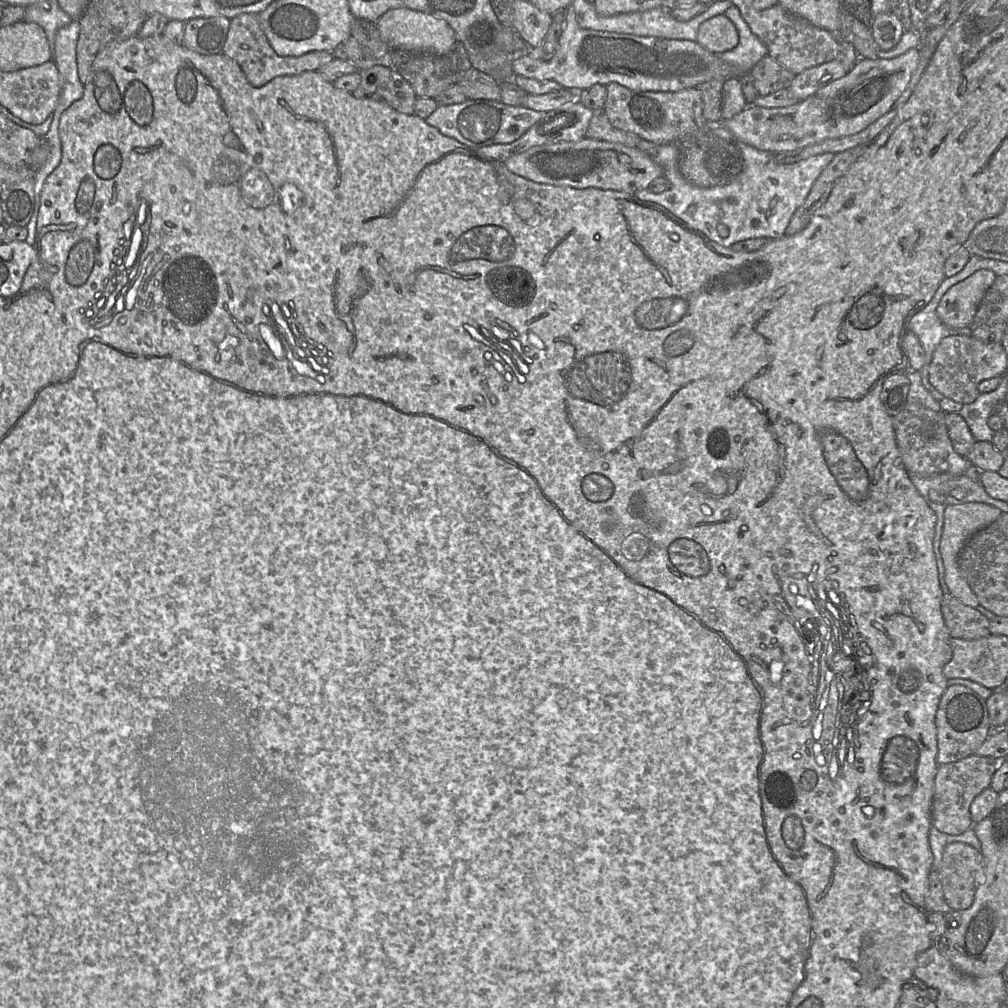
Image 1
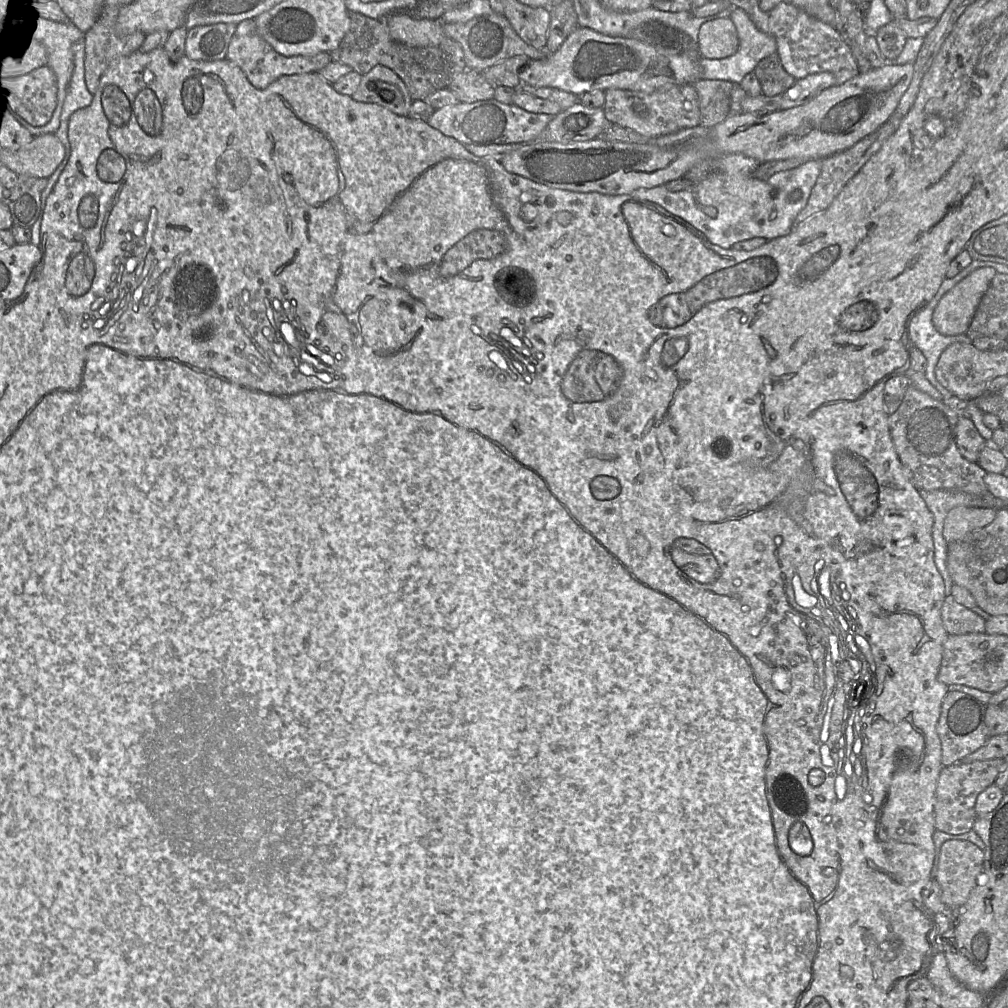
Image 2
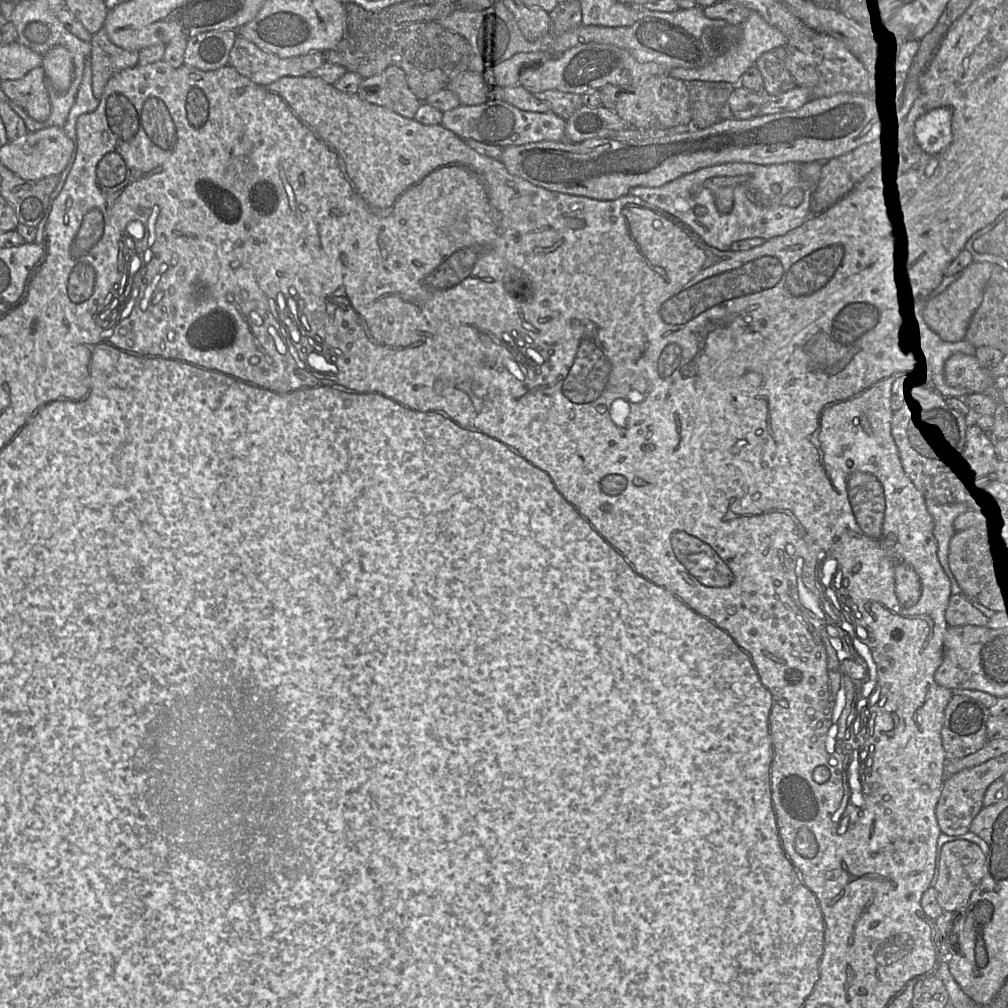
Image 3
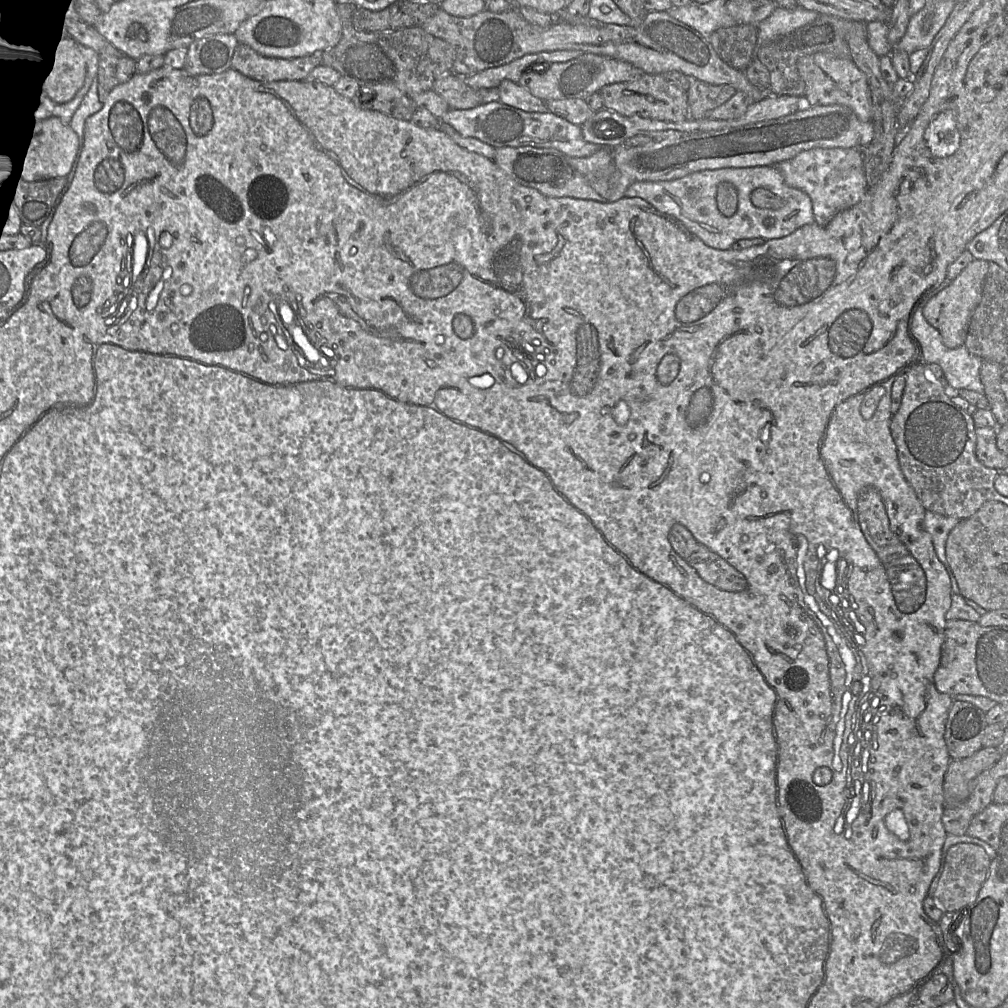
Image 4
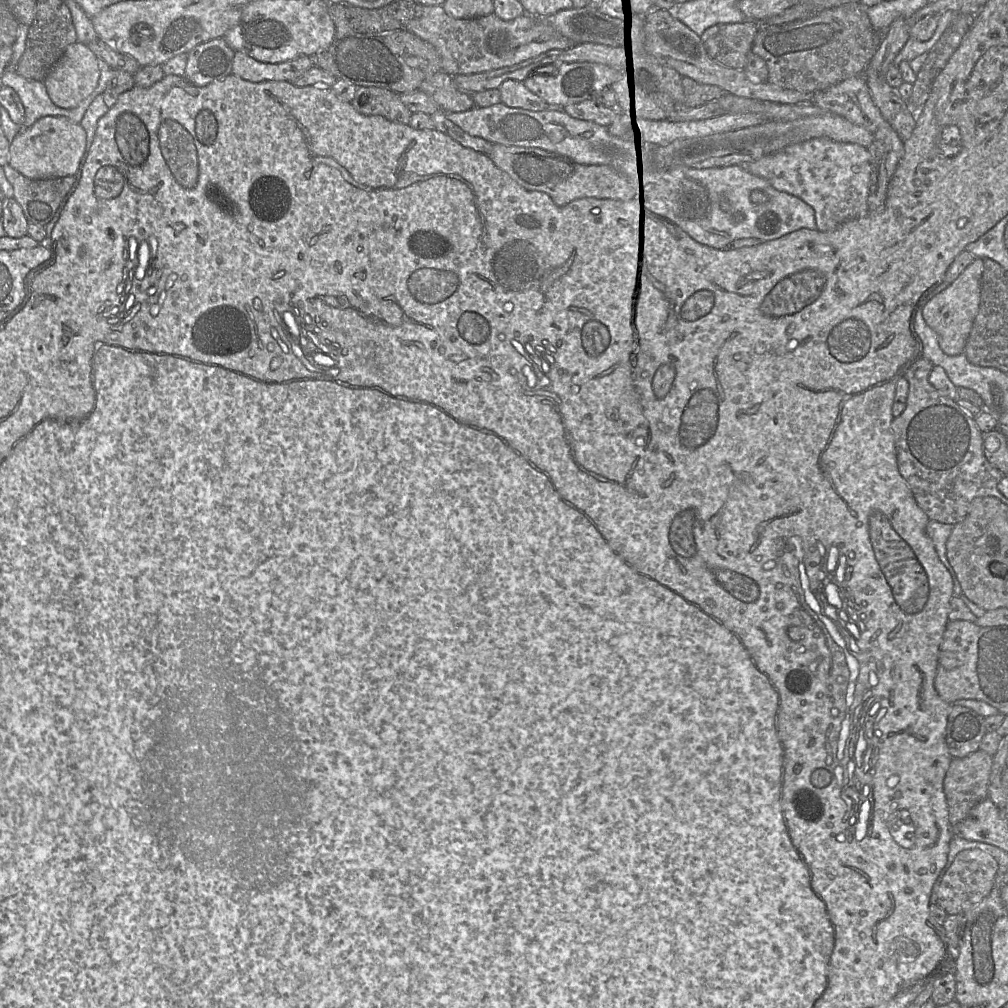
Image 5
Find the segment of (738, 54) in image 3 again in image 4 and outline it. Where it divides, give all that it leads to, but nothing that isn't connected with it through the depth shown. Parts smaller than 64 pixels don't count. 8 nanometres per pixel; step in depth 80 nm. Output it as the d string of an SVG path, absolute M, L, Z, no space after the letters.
M797 6L794 9L777 7L771 15L759 22L757 26L757 48L775 39L786 35L806 24L816 20L821 15L816 11Z

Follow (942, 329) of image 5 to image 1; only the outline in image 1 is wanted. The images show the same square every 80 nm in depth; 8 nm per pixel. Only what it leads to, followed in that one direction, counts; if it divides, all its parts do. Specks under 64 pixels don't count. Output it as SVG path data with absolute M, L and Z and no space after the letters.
M982 269L951 286L936 308L939 320L953 329L970 327L980 302L995 278L993 271Z

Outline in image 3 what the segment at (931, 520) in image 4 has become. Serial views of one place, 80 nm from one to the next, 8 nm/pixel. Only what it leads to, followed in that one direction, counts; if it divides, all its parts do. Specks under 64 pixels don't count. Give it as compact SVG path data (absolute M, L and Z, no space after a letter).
M925 499L927 511L933 518L933 535L937 543L937 557L946 575L953 575L949 568L949 542L954 534L953 521L962 512L967 512L953 504L940 504L935 500Z

